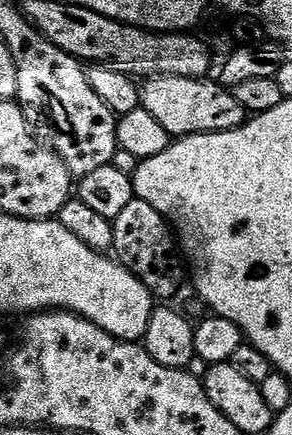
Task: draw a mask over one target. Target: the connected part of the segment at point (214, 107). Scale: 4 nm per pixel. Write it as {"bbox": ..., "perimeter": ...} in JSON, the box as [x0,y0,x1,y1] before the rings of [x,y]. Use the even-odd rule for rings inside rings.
{"bbox":[140,73,248,138],"perimeter":[[[156,73],[140,85],[140,105],[170,133],[171,138],[190,137],[193,133],[232,131],[247,120],[248,114],[233,92],[209,76],[185,77],[175,73]]]}

